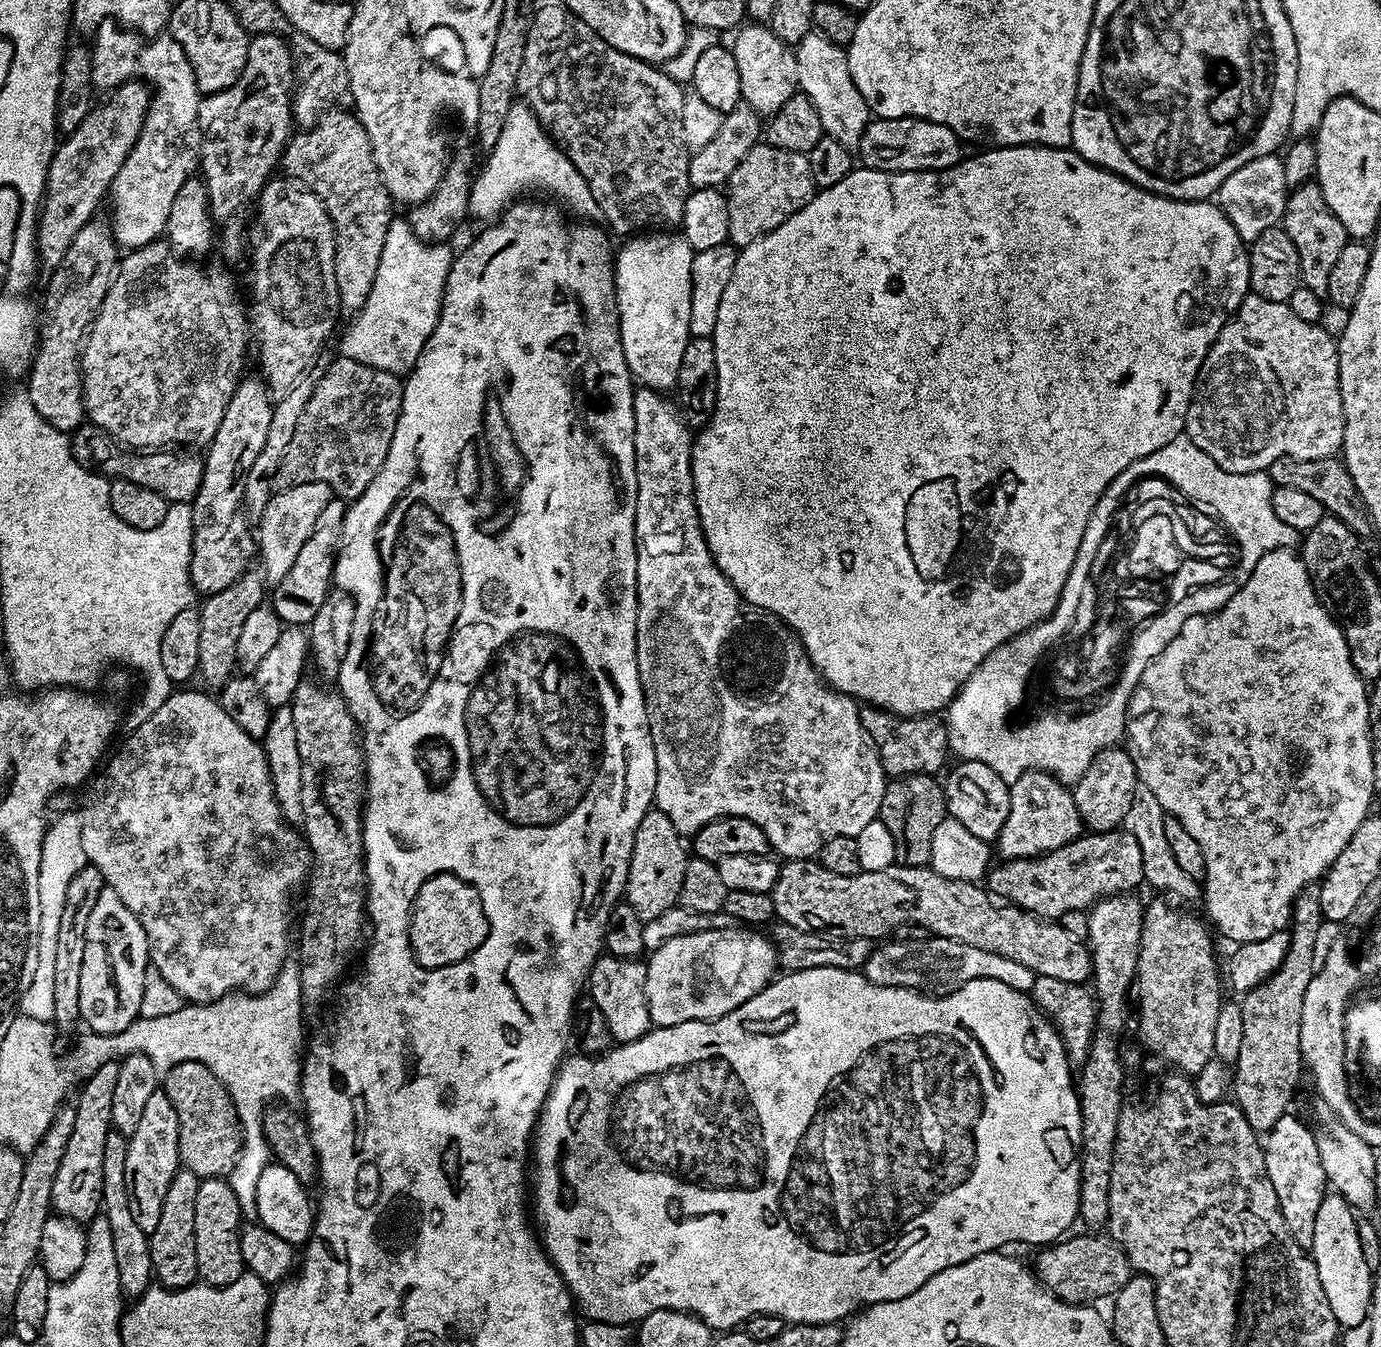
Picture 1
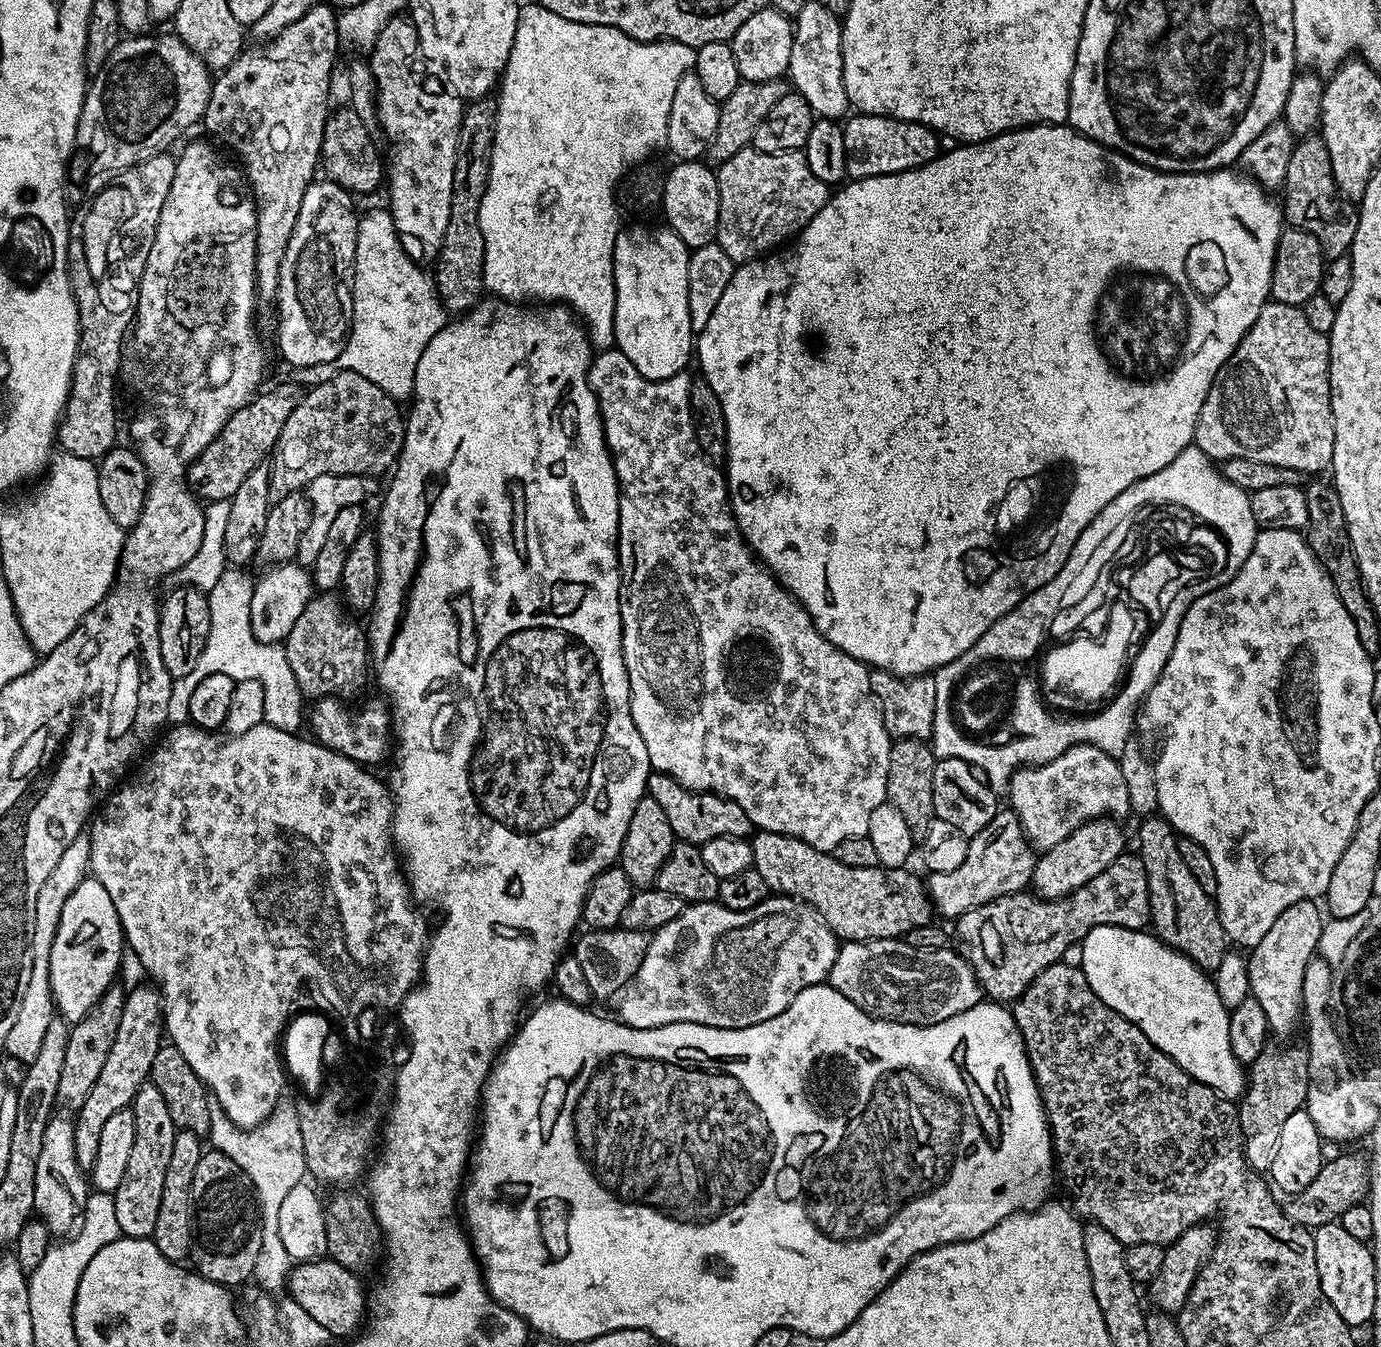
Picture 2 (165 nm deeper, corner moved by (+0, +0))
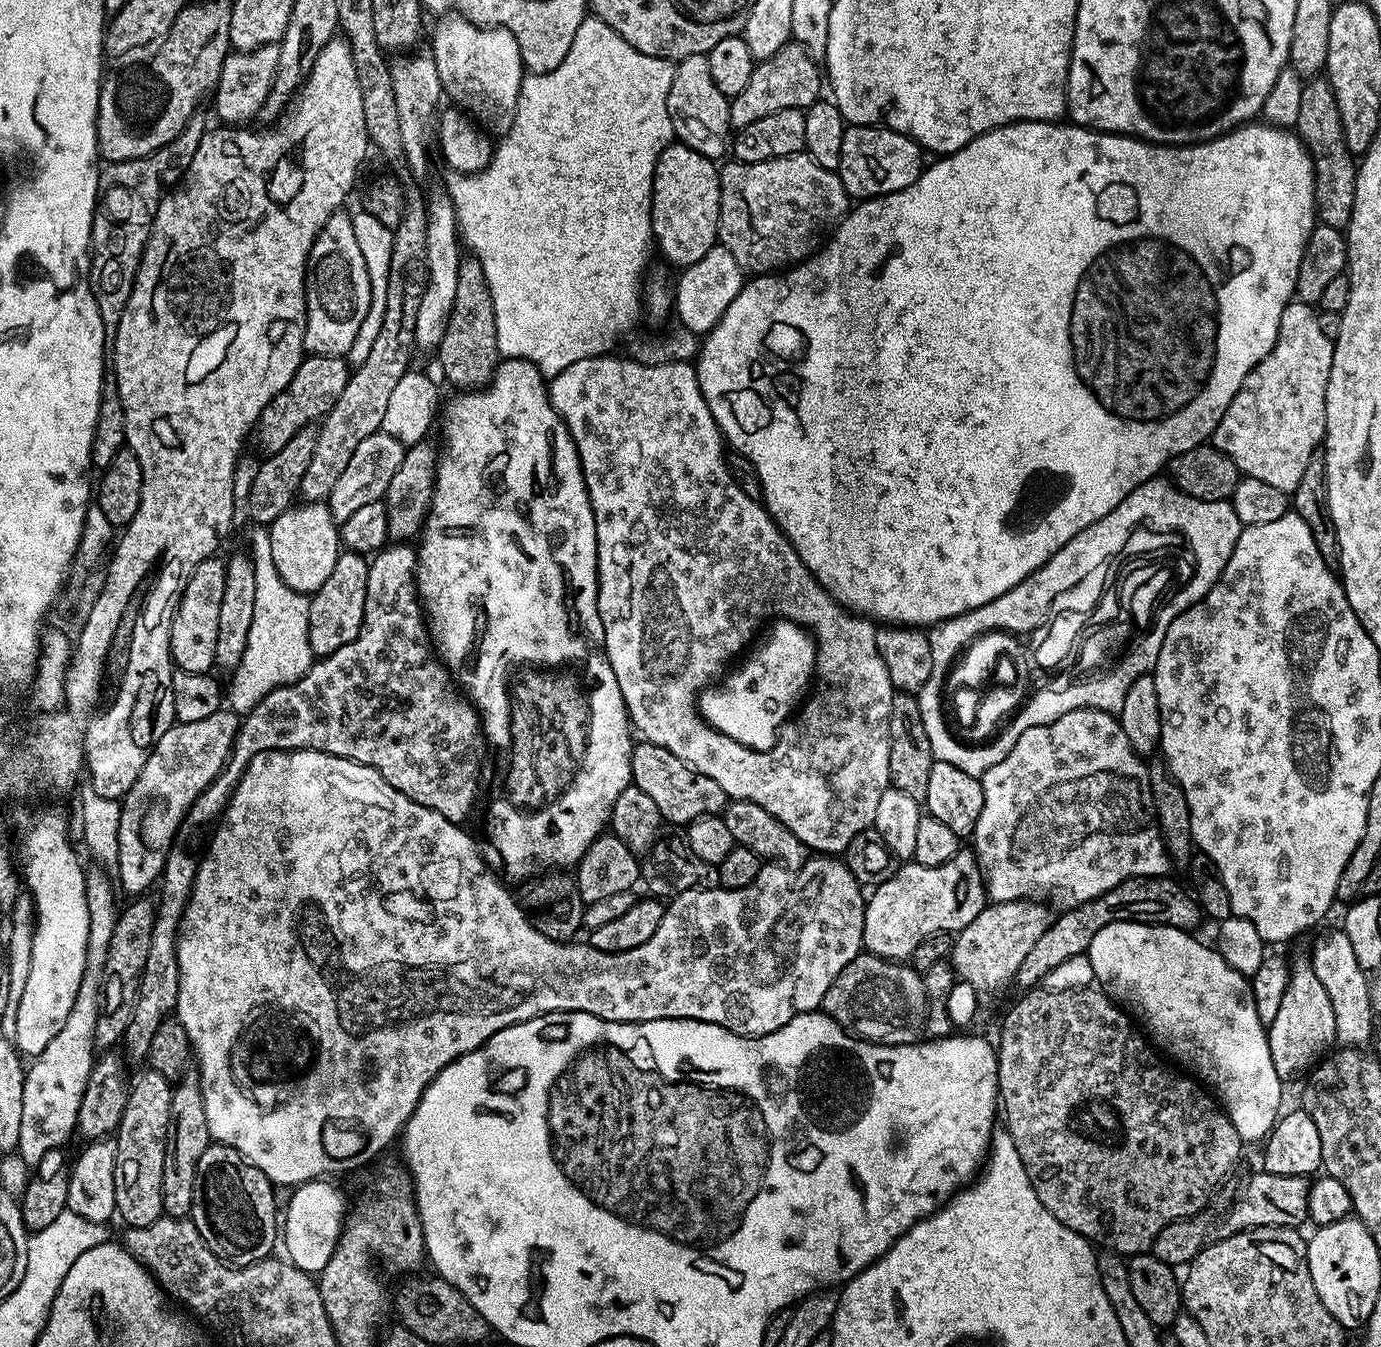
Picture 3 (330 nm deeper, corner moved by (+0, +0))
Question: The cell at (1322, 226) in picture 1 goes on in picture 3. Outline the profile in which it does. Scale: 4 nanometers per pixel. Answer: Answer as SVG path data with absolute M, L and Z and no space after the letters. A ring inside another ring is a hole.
M1308 78L1303 81L1303 85L1294 131L1300 137L1304 147L1308 149L1316 171L1314 178L1316 218L1321 224L1344 230L1352 220L1358 160L1346 146L1342 118L1338 114L1338 100L1334 98L1334 90L1328 79Z

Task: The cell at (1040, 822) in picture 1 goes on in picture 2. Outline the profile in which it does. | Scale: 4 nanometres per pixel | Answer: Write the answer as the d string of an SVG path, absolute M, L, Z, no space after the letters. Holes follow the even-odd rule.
M1000 810L985 828L969 839L966 862L962 862L958 870L931 873L926 880L926 891L939 915L941 912L944 916L955 918L999 896L1025 891L1032 883L1037 859L1037 853L1024 835L1015 812Z

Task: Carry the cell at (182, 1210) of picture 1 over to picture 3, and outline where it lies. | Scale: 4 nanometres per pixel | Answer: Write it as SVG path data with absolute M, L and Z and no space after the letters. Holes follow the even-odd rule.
M189 1070L172 1089L170 1122L166 1142L166 1162L162 1166L162 1202L167 1215L187 1217L194 1202L194 1174L198 1174L198 1158L210 1143L206 1126L206 1110L200 1089L200 1073Z

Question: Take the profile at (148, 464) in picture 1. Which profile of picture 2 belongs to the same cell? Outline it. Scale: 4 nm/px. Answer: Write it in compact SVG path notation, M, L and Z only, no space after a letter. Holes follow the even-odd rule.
M285 382L274 385L269 392L264 390L253 396L251 402L229 418L214 442L210 442L210 446L206 446L206 450L202 450L202 454L198 454L196 461L188 467L188 487L204 502L231 500L234 490L242 486L246 474L271 457L282 434L282 426L286 426L286 418L294 414L304 394L301 385Z

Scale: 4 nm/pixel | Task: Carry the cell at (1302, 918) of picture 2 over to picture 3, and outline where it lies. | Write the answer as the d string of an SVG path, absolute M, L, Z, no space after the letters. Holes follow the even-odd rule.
M1293 959L1282 1006L1267 1029L1270 1058L1284 1084L1290 1084L1301 1075L1302 1078L1327 1053L1326 1048L1335 1043L1334 1006L1331 1005L1330 996L1323 989L1322 982L1314 973L1311 959Z

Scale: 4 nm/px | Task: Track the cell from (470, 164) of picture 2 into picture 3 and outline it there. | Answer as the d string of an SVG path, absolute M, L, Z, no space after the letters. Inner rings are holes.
M473 255L461 257L458 268L457 293L451 306L447 328L436 349L445 378L458 390L487 387L500 361L497 350L497 323L494 320L493 299L479 259Z

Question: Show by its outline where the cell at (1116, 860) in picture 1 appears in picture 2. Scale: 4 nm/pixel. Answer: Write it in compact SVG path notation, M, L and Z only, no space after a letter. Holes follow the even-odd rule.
M1121 854L1117 860L1098 878L1086 882L1078 891L1069 896L1061 896L1059 900L1045 900L1031 891L1012 892L1008 896L999 896L977 908L966 910L966 914L955 917L956 936L954 932L954 948L963 956L970 967L976 971L980 986L993 1001L1014 1002L1046 970L1046 966L1063 961L1066 950L1070 946L1080 944L1087 932L1098 926L1118 926L1144 930L1149 927L1152 911L1148 897L1146 882L1146 866L1142 866L1139 854Z

